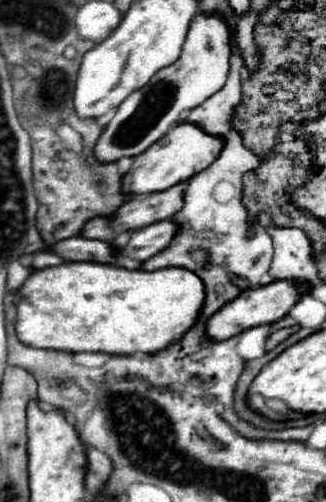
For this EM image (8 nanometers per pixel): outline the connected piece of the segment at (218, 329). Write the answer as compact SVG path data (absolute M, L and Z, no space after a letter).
M273 281L273 283L257 287L257 289L247 289L245 293L237 295L233 301L223 305L213 317L209 317L209 321L205 325L205 337L209 341L225 341L225 339L231 339L231 337L243 333L245 329L251 329L257 325L271 325L271 323L283 319L283 315L289 313L289 309L303 297L303 293L305 291L301 291L301 287L291 281Z

